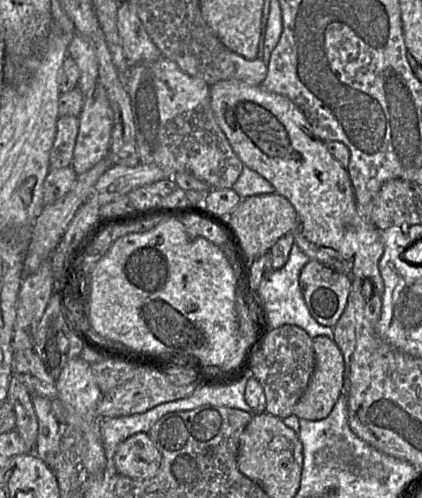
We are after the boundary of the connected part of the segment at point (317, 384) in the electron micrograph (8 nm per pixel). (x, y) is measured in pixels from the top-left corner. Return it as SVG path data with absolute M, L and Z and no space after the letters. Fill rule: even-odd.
M327 336L313 338L313 348L315 368L305 392L293 408L293 415L299 419L317 421L326 418L331 413L342 393L345 363L338 345Z

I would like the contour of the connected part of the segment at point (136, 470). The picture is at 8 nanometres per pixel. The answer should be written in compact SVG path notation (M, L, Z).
M136 433L119 444L114 455L118 475L144 480L156 475L161 453L149 435Z

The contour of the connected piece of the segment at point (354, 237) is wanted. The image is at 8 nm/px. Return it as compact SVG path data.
M234 79L217 82L209 91L216 122L243 165L264 177L295 208L297 222L292 234L297 246L310 259L336 272L370 279L382 299L379 260L384 252L383 230L358 214L347 169L313 135L301 109L283 95Z

